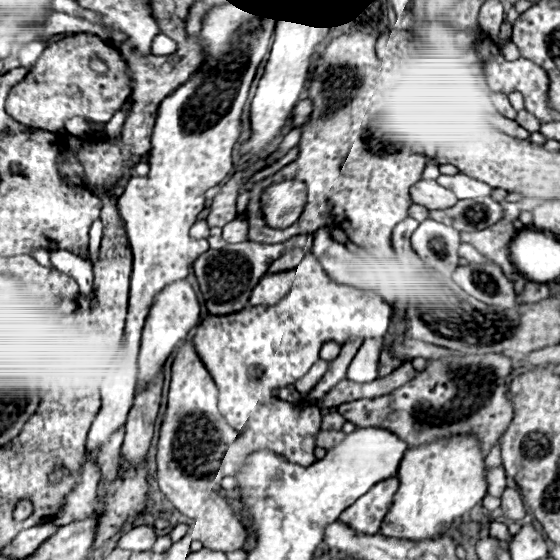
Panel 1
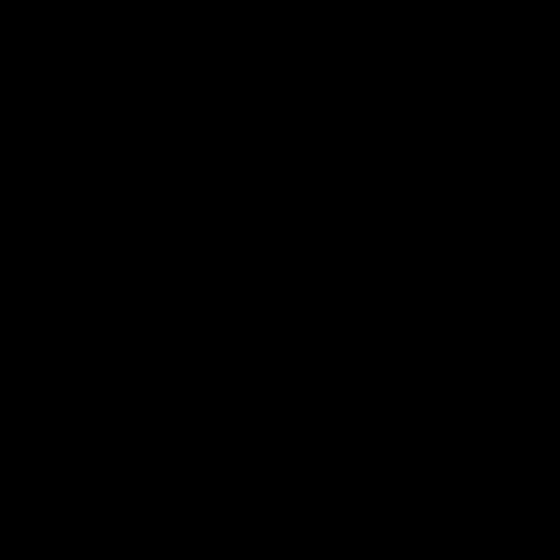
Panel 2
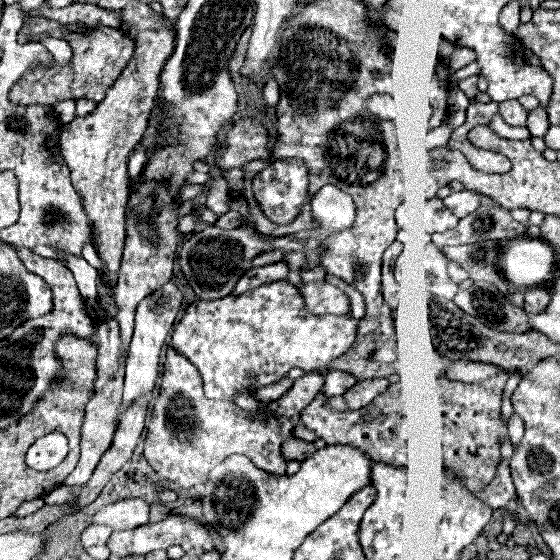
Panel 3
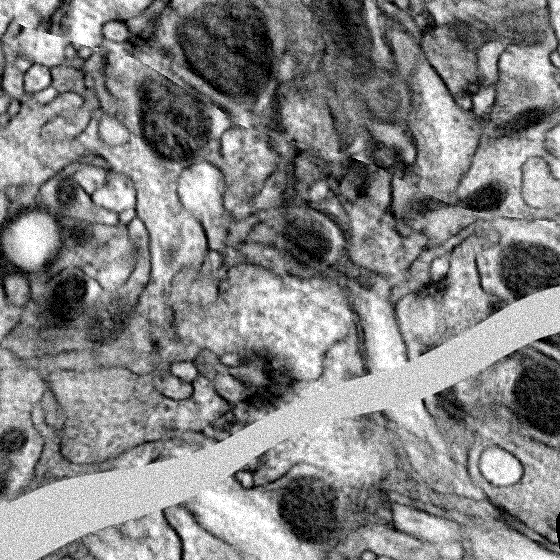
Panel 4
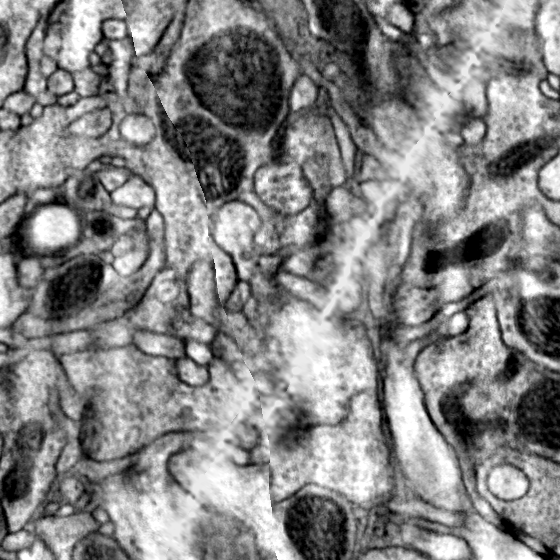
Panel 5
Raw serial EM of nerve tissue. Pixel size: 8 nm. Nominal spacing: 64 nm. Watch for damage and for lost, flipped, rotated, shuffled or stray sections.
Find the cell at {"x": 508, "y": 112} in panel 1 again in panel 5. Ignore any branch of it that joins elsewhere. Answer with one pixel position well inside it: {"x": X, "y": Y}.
{"x": 59, "y": 83}

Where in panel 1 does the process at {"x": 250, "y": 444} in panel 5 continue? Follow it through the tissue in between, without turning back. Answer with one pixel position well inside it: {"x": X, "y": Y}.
{"x": 328, "y": 440}

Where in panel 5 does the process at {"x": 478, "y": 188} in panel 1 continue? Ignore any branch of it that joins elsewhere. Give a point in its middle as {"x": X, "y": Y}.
{"x": 110, "y": 180}

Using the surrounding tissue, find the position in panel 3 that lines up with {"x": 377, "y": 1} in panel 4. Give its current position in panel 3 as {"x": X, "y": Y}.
{"x": 179, "y": 16}

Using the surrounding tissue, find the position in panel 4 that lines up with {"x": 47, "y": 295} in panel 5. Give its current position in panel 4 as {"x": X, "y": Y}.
{"x": 34, "y": 315}

